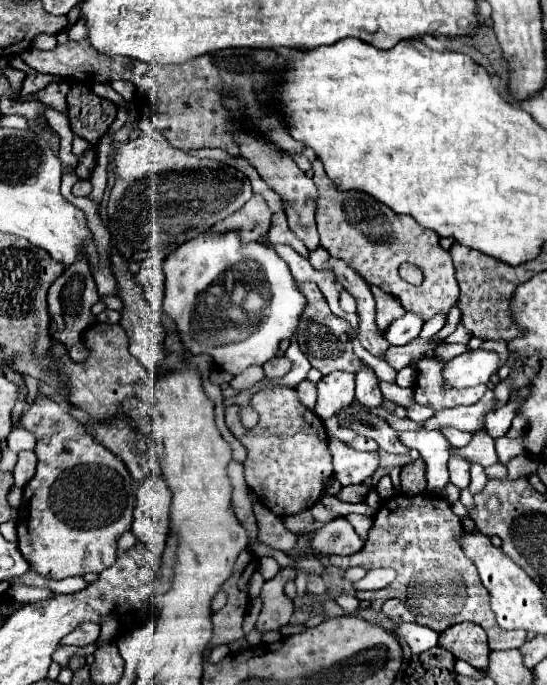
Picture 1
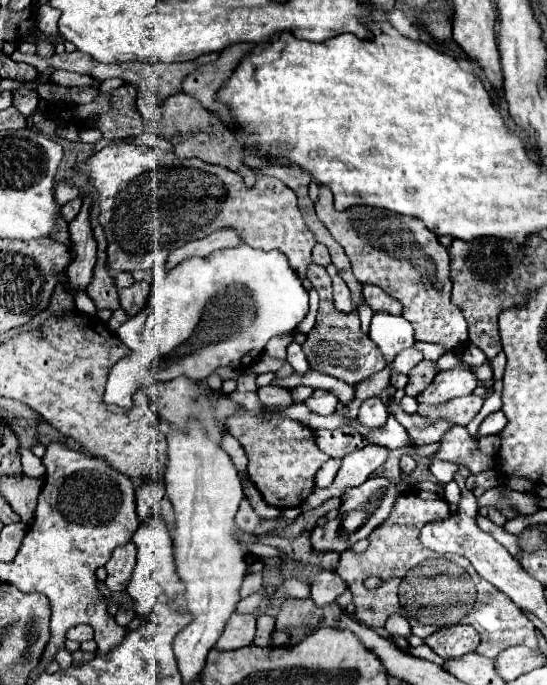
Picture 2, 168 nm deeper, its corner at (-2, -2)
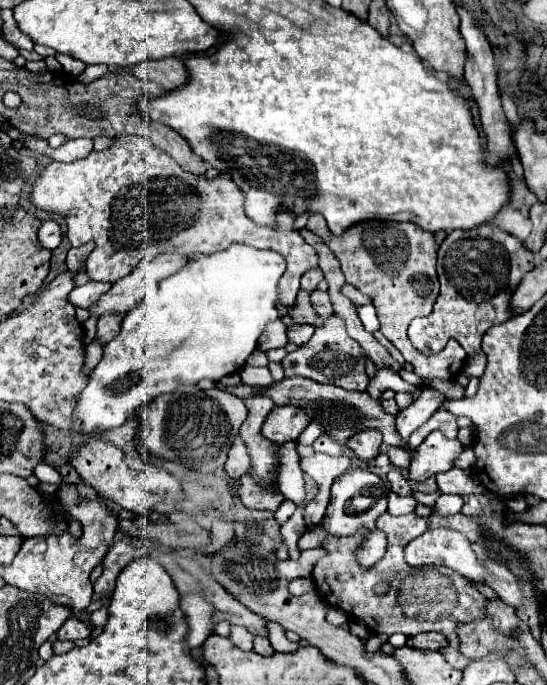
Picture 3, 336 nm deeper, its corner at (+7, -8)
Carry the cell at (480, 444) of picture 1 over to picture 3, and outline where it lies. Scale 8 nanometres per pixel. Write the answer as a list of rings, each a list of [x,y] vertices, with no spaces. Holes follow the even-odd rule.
[[[430,434],[420,448],[412,450],[408,474],[412,480],[422,482],[428,476],[448,472],[454,468],[454,460],[460,456],[464,446],[458,440],[450,440],[444,434]]]

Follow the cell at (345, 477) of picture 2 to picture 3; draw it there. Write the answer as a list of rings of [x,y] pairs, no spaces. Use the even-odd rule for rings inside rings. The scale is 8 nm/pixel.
[[[382,446],[380,450],[390,458],[392,466],[396,466],[396,468],[408,468],[408,464],[410,464],[410,452],[408,450],[396,448],[396,446]]]

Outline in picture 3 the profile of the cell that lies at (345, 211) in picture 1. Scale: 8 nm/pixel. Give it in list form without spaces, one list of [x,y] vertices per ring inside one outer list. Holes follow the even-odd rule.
[[[318,212],[310,214],[308,230],[318,234],[328,248],[340,260],[346,282],[356,286],[362,294],[372,298],[378,320],[382,324],[382,334],[402,352],[406,362],[414,366],[414,372],[422,378],[446,378],[454,380],[464,366],[466,352],[456,340],[448,340],[438,356],[424,356],[412,348],[408,340],[408,326],[416,316],[428,316],[438,298],[438,276],[436,276],[436,252],[438,244],[434,242],[434,234],[424,232],[420,226],[410,222],[380,222],[366,220],[350,226],[342,236],[334,236],[324,216]]]

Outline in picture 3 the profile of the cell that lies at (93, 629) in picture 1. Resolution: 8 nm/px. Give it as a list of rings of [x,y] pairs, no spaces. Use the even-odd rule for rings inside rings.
[[[68,618],[68,620],[64,622],[64,626],[58,630],[56,636],[58,636],[58,640],[76,642],[76,640],[80,640],[80,638],[90,638],[90,628],[88,628],[84,622],[80,622],[80,620]]]

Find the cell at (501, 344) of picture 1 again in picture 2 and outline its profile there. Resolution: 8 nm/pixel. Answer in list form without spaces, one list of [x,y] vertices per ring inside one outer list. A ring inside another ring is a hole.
[[[499,352],[495,356],[495,360],[491,362],[491,368],[493,368],[493,382],[501,380],[503,378],[503,370],[505,370],[505,352]]]

